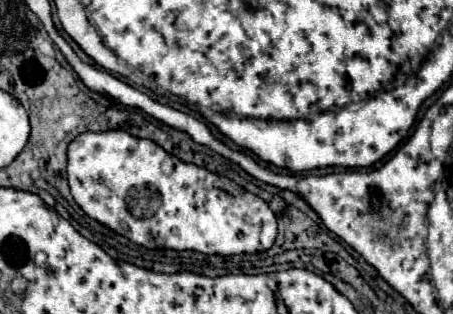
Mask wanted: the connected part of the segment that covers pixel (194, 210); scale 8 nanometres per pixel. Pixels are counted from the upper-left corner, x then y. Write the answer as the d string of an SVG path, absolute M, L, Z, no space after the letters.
M105 130L105 132L83 132L79 134L71 144L69 144L69 150L67 150L67 156L69 156L69 164L67 164L67 174L69 174L69 186L71 186L71 194L75 198L75 202L83 208L83 212L105 224L107 228L115 230L117 234L123 234L127 236L129 240L133 240L135 244L141 244L145 248L151 248L155 246L157 242L161 242L161 246L167 246L167 248L173 248L173 250L197 250L197 252L203 252L203 254L223 254L223 256L231 256L231 254L253 254L253 252L263 252L263 250L269 250L275 242L275 236L277 236L277 220L275 220L275 214L271 212L271 208L267 206L267 202L263 202L259 196L243 190L241 186L237 186L233 180L225 178L225 176L219 176L219 174L213 174L209 172L207 168L201 168L201 166L195 166L195 164L187 164L187 162L181 162L179 158L167 154L159 144L151 142L151 140L145 140L145 138L135 138L131 134L127 134L125 130Z

